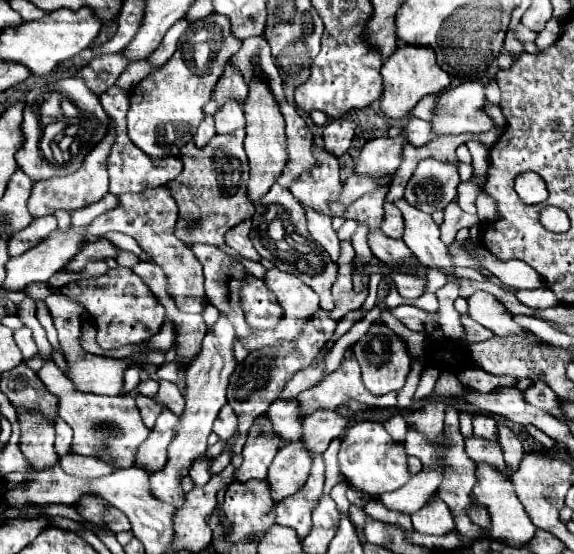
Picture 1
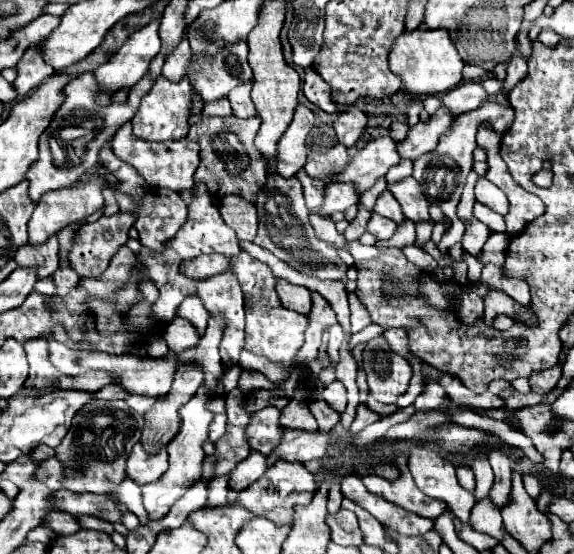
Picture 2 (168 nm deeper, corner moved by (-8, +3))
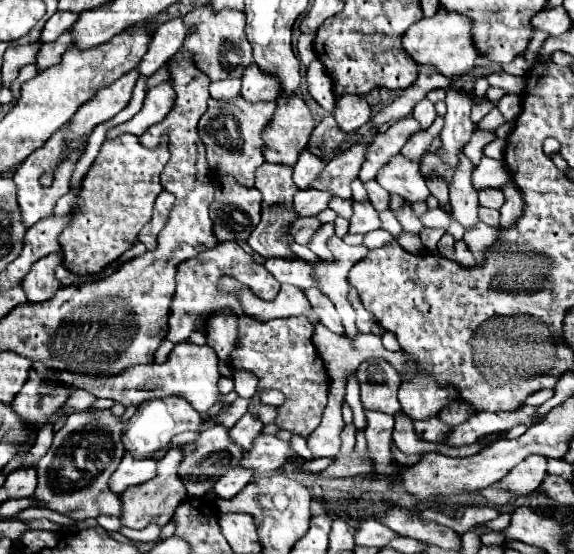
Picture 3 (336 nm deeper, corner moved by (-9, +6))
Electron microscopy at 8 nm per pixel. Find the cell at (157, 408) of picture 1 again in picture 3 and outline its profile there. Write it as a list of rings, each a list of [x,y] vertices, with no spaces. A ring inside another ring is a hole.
[[[170,396],[170,398],[150,400],[150,402],[144,402],[142,406],[138,406],[136,414],[126,422],[122,440],[124,440],[124,448],[128,452],[132,452],[136,458],[150,458],[160,448],[166,448],[176,434],[186,432],[186,430],[202,432],[204,428],[206,428],[206,424],[204,424],[202,416],[190,406],[190,402],[186,402],[184,398],[178,398],[178,396]]]

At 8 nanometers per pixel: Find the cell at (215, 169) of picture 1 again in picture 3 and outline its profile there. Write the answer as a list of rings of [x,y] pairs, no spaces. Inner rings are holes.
[[[236,96],[230,102],[208,100],[208,110],[198,122],[198,134],[206,146],[206,160],[214,174],[232,176],[238,184],[252,188],[254,174],[258,166],[264,164],[264,140],[262,132],[270,124],[270,118],[276,110],[276,102],[256,102],[250,104]]]

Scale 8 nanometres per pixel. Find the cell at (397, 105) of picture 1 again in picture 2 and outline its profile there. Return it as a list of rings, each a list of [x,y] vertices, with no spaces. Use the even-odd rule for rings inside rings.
[[[415,29],[411,33],[401,33],[389,53],[389,67],[401,77],[405,91],[413,95],[437,95],[457,87],[463,79],[463,59],[459,57],[455,43],[445,29]]]

